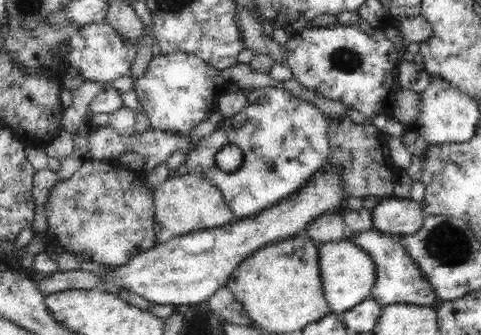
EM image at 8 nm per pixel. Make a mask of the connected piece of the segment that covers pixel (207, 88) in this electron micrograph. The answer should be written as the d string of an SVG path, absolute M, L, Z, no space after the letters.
M177 51L169 54L154 56L148 63L143 76L136 78L133 89L137 94L140 110L147 113L150 128L168 132L169 134L188 134L202 120L215 110L215 100L223 92L227 92L227 81L219 74L220 70L209 66L195 54Z

